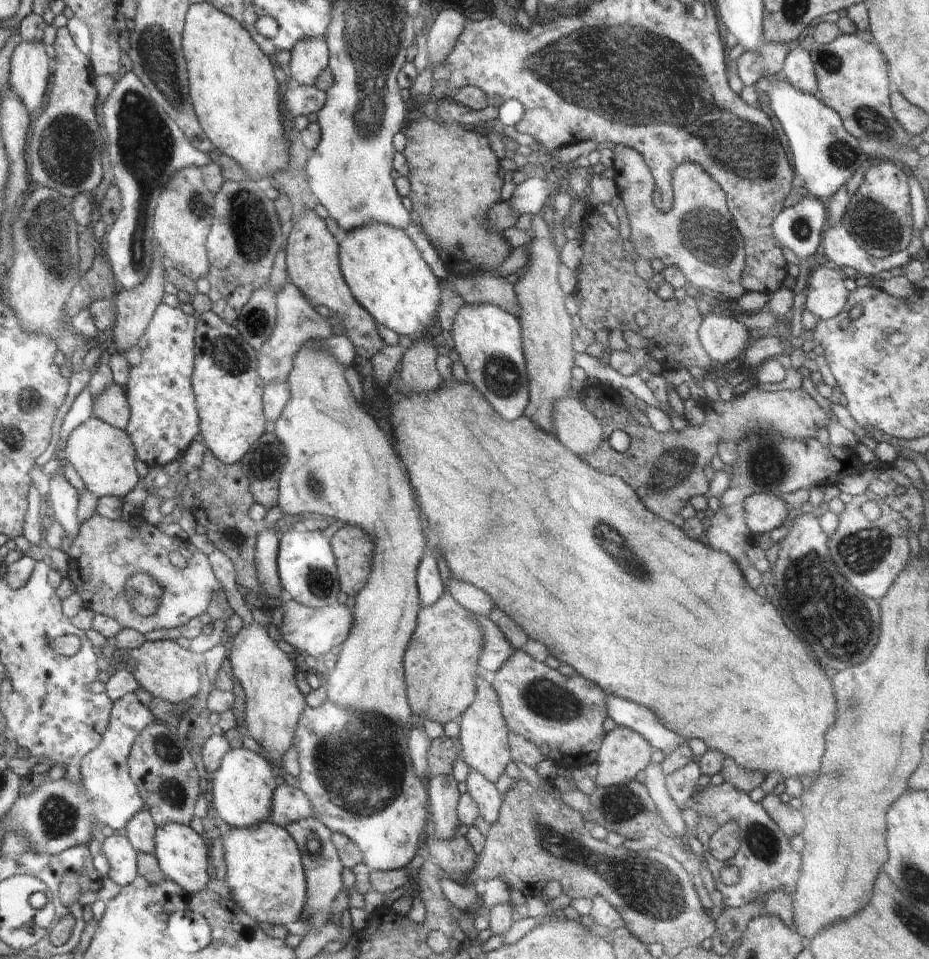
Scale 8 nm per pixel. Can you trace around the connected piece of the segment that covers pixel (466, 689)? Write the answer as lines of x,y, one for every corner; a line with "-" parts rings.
448,590
436,606
420,609
418,628
416,638
412,638
412,650
404,660
404,666
408,666
408,702
412,702
412,710
420,720
446,724
474,702
474,676
483,648
483,630

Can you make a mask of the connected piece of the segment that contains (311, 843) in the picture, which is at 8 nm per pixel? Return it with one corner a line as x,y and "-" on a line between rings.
314,817
287,824
285,829
294,836
298,843
299,850
302,852
303,866
306,868
307,913
303,914
301,920
307,923
307,932
323,930
324,926
332,924
332,908
343,889
341,875
343,864
331,839
332,832

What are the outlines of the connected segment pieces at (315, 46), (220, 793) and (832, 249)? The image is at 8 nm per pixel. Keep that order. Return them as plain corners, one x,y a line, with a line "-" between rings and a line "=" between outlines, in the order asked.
324,37
301,38
289,51
291,59
285,78
292,78
303,85
313,85
316,77
328,68
330,48
=
244,746
230,749
218,772
212,777
214,782
209,795
210,805
216,808
220,822
227,827
249,827
266,821
271,814
275,790
283,782
273,762
=
838,222
822,233
822,248
828,259
844,268
854,268
863,277
876,277
882,270
902,266
910,261
908,251
900,251
883,259
870,256
859,244
854,242
846,227

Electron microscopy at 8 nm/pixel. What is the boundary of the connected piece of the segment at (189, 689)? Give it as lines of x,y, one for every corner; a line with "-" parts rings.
146,640
140,648
127,649
125,657
128,661
134,662
134,672
131,673
138,681
140,688
150,692
153,697
177,705
192,696
198,696
198,690
200,690
198,668
196,668
188,649
181,647
176,640

